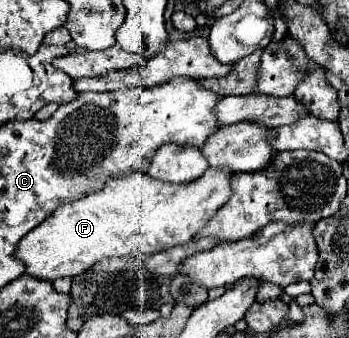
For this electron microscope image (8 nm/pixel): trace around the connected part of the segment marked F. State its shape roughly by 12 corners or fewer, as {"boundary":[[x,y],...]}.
{"boundary":[[145,171],[61,205],[17,247],[31,277],[193,239],[233,171]]}

